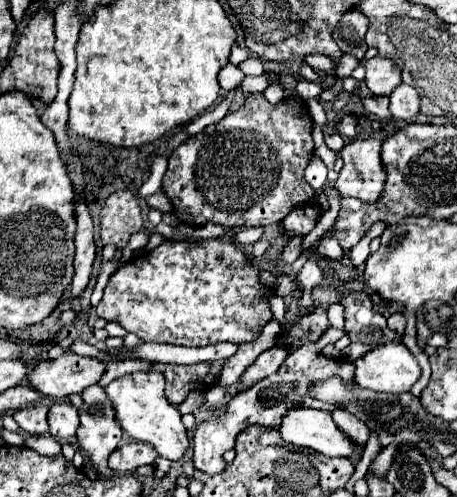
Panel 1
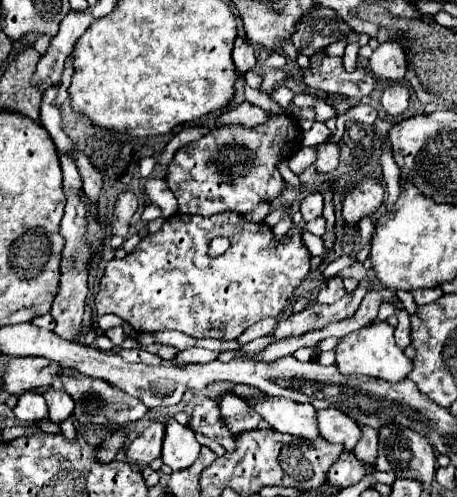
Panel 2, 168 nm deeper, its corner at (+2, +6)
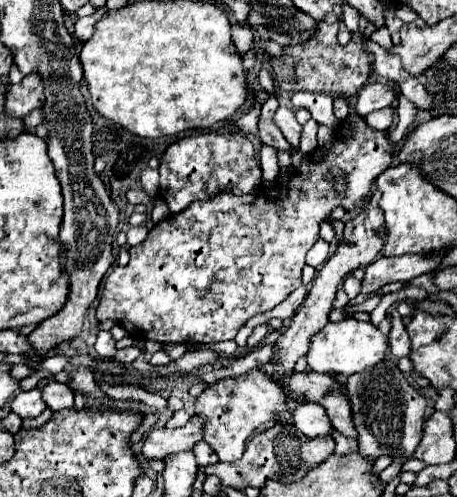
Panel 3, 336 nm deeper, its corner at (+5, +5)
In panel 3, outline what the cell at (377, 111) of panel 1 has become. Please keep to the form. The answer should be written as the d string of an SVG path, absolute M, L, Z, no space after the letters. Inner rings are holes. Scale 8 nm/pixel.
M326 14L326 18L320 20L318 34L310 38L310 42L302 46L286 46L284 54L280 58L270 58L274 68L274 80L278 82L280 90L286 92L326 92L326 94L340 94L340 96L352 96L362 90L362 86L368 84L370 78L370 56L358 42L348 42L346 46L340 46L336 42L338 34L338 16Z

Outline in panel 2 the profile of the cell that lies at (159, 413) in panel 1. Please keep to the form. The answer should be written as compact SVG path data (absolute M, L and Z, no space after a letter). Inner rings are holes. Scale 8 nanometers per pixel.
M173 417L157 419L165 425L167 435L163 441L163 463L169 465L173 471L187 469L195 463L201 445L195 439L195 433L187 425L179 425Z

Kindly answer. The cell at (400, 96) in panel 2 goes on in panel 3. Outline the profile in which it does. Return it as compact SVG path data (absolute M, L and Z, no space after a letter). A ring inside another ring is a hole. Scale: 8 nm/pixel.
M380 82L374 84L366 84L360 94L358 94L358 102L356 102L356 110L360 116L370 114L372 110L382 110L382 108L390 108L392 102L396 98L396 92Z

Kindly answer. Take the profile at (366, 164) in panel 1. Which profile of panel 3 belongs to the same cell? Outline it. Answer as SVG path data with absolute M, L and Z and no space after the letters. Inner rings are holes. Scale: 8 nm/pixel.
M376 190L370 200L364 204L364 208L360 208L360 212L348 220L344 224L344 240L336 244L336 252L328 258L328 262L322 266L322 270L316 274L312 288L304 300L304 304L300 306L300 310L296 312L296 316L290 322L290 328L286 328L286 332L276 340L276 356L272 358L274 362L280 362L282 366L286 366L286 370L294 370L294 364L300 356L304 356L310 348L310 340L314 334L318 334L318 330L322 330L328 324L328 312L332 310L332 300L336 296L336 290L340 286L340 282L356 268L366 266L370 262L374 262L374 258L378 258L382 246L378 246L378 236L376 230L378 226L382 226L382 208L380 208L380 192Z

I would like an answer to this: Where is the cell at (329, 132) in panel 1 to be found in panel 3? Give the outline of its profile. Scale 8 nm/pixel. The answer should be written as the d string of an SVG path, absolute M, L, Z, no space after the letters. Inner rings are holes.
M308 120L304 124L304 130L302 130L302 138L300 138L300 150L310 154L312 150L318 148L318 142L316 142L316 130L318 130L318 124L314 120Z

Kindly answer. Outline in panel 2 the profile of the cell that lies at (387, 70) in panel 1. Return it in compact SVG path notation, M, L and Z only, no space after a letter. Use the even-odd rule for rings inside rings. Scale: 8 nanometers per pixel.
M399 41L381 43L369 59L369 69L379 79L401 81L407 71L407 59L405 59L401 43Z

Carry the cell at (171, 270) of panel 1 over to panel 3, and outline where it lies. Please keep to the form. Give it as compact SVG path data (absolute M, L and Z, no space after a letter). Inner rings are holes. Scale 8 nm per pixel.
M350 114L348 122L356 134L348 136L340 128L332 150L316 148L310 158L310 178L304 178L294 170L290 178L278 182L278 204L270 202L262 188L246 198L238 198L236 194L218 194L218 198L194 202L190 208L182 210L182 214L170 214L156 224L142 244L130 248L130 262L124 268L114 268L106 276L96 318L100 322L108 318L116 320L138 342L156 340L160 344L200 344L232 340L248 318L278 306L302 284L304 256L318 240L318 224L326 220L336 206L344 206L346 210L354 208L354 204L368 194L372 180L392 164L394 146L388 142L384 132L372 130L358 114ZM338 170L346 172L348 190L344 198L332 188L332 180Z

